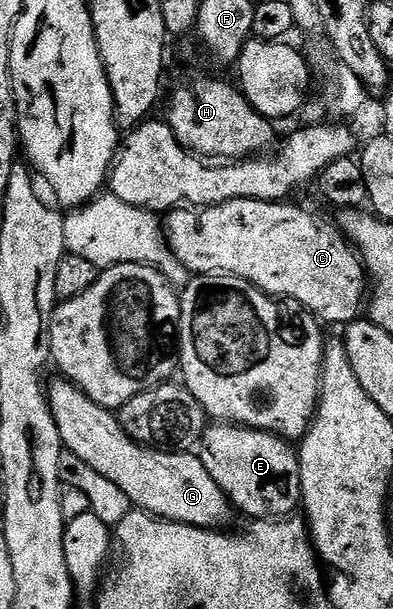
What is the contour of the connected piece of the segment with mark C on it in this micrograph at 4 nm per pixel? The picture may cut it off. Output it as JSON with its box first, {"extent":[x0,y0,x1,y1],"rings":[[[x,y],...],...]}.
{"extent":[165,197,369,327],"rings":[[[238,197],[220,205],[176,207],[166,214],[167,221],[165,217],[167,246],[185,266],[188,274],[230,273],[276,299],[296,301],[324,326],[346,327],[352,321],[360,320],[362,313],[359,312],[362,309],[364,312],[369,297],[369,276],[362,257],[332,222],[330,225],[323,221],[319,225],[313,214],[287,204],[283,201],[254,201],[248,197]]]}

